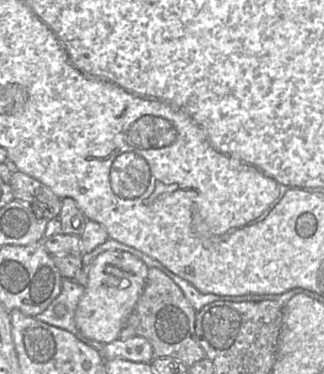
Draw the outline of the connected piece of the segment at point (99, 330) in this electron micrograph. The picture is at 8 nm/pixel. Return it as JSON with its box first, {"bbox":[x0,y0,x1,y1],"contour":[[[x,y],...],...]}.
{"bbox":[75,250,147,345],"contour":[[[116,250],[100,253],[90,264],[88,281],[75,311],[75,324],[87,338],[104,345],[117,339],[143,293],[147,265],[134,255]]]}

